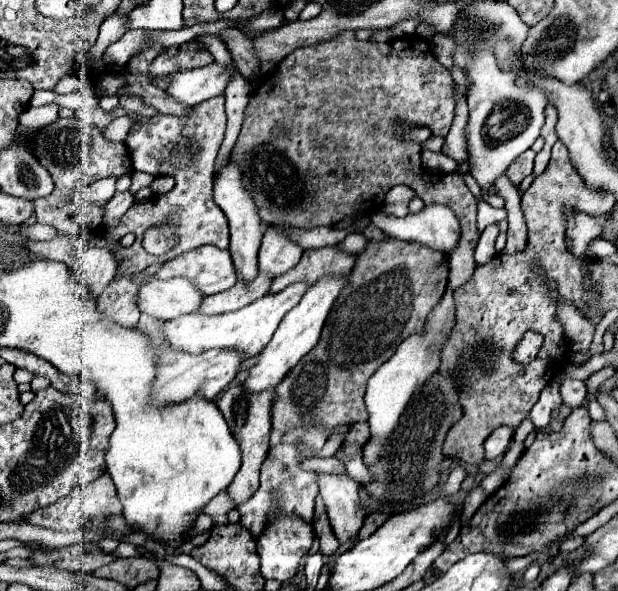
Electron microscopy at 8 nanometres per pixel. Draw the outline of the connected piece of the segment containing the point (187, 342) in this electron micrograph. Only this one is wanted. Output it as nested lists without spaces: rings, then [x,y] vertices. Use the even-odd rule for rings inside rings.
[[[294,282],[288,288],[284,288],[282,292],[262,296],[260,300],[254,300],[252,304],[248,304],[240,310],[228,312],[228,314],[208,316],[208,314],[194,312],[188,316],[180,316],[176,320],[168,320],[168,322],[164,322],[166,340],[170,342],[172,348],[186,350],[192,354],[200,354],[210,348],[236,348],[246,358],[256,356],[256,354],[260,354],[260,348],[264,348],[272,340],[282,316],[286,316],[300,302],[300,298],[308,290],[308,286],[310,284],[306,284],[306,282]]]

